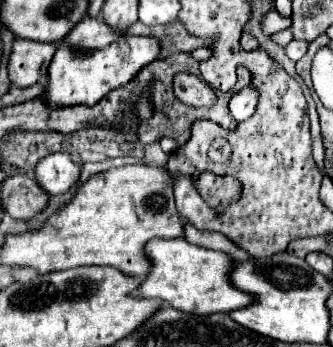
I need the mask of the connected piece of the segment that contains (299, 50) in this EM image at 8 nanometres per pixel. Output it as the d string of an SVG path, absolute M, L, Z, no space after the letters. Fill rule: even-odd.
M292 40L286 47L285 53L288 56L296 56L302 58L307 52L309 43L302 40Z

